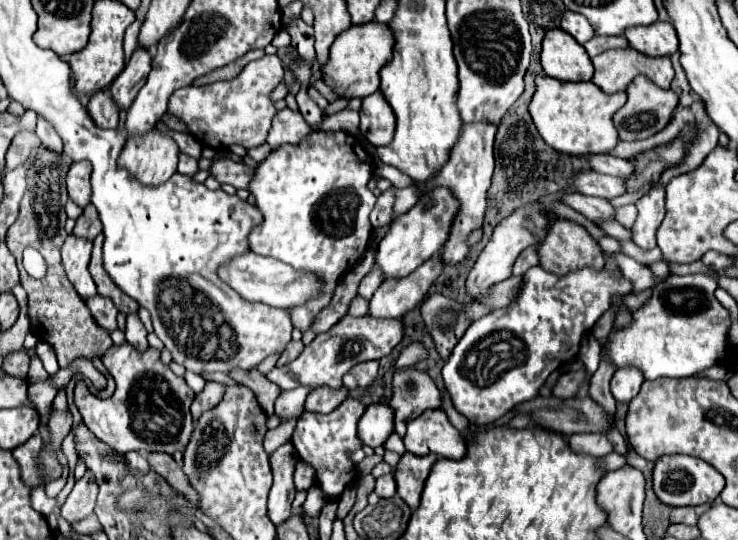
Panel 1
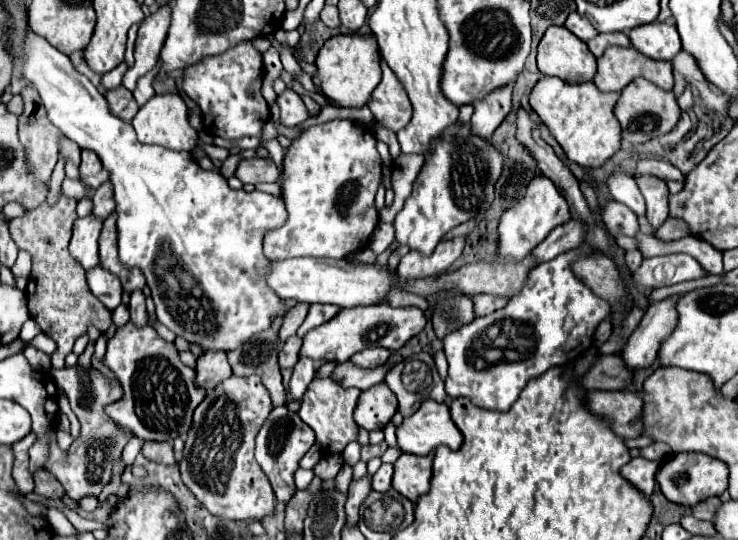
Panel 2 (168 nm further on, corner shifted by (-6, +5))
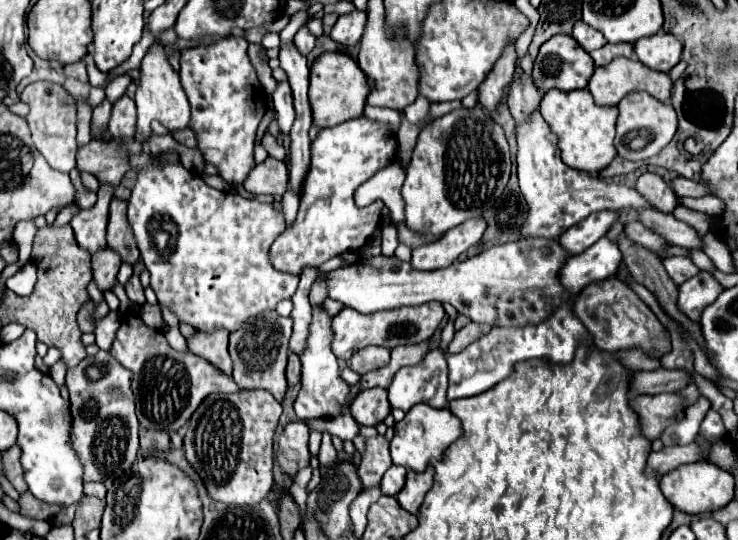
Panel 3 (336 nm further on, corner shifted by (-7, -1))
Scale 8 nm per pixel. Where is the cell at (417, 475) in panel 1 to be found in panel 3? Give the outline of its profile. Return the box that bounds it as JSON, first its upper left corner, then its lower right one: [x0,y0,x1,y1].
[396,465,434,513]

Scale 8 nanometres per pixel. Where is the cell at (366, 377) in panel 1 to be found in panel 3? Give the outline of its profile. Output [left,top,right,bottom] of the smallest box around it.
[348,347,390,375]

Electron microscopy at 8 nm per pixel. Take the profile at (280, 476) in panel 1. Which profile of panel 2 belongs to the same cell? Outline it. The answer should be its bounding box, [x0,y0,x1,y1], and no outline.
[255,405,315,503]

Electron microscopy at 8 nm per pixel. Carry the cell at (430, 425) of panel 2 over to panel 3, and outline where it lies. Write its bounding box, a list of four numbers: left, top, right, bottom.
[390,403,462,471]

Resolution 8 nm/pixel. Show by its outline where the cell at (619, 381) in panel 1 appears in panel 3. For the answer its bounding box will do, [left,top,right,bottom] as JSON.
[678,271,722,321]

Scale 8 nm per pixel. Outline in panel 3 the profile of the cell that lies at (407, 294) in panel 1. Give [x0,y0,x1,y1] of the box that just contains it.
[410,219,486,271]

